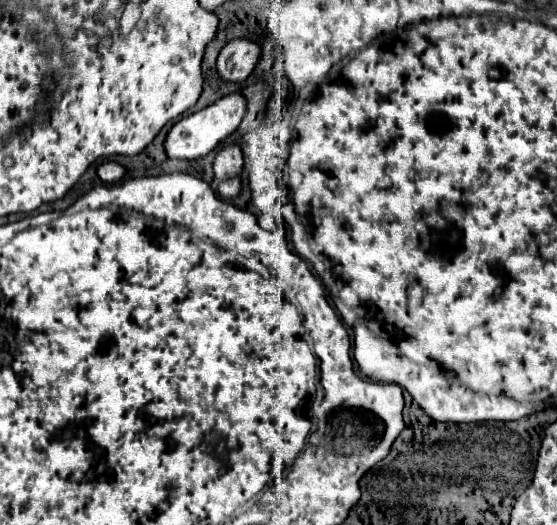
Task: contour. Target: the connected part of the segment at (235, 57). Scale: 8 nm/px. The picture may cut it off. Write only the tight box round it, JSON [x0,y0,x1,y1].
[218,40,260,82]

